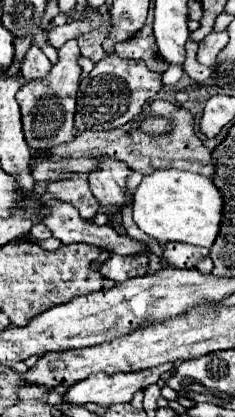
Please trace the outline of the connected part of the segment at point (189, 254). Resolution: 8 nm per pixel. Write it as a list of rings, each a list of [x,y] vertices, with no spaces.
[[[181,242],[163,244],[163,260],[175,268],[195,268],[195,264],[205,256],[209,256],[207,248],[181,244]]]

